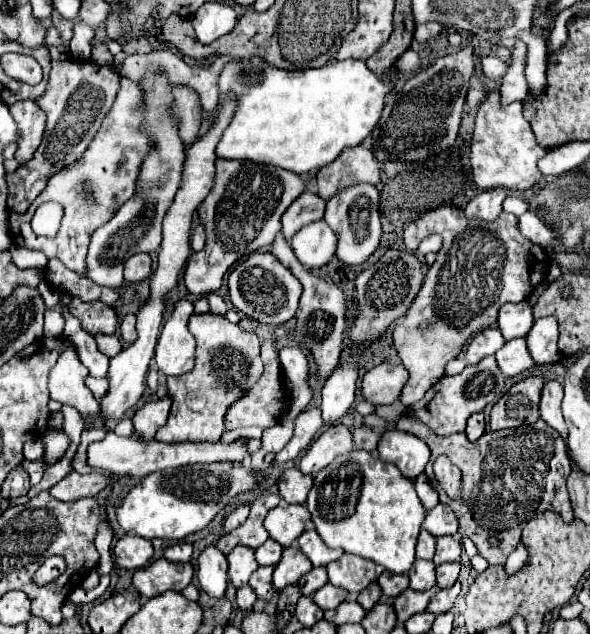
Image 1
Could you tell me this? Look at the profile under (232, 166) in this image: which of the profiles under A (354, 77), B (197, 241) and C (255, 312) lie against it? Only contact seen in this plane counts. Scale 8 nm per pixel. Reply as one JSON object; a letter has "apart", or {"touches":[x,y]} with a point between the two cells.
{"A":{"touches":[260,162]},"B":{"touches":[205,238]},"C":{"touches":[252,252]}}

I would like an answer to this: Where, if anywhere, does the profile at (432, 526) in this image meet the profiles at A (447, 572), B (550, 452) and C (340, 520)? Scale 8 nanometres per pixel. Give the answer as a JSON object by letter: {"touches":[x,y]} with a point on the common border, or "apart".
{"A":"apart","B":{"touches":[455,516]},"C":{"touches":[423,519]}}

